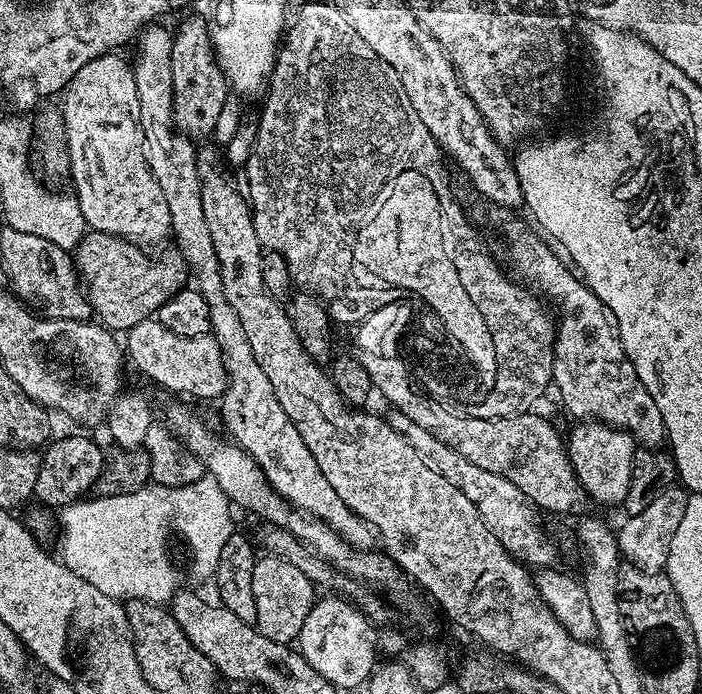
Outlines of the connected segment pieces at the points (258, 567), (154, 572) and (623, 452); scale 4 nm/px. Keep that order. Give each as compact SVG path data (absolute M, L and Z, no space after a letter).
M261 555L254 566L254 610L255 626L270 642L291 645L299 637L302 622L306 622L306 614L315 606L318 599L316 585L298 570L298 566L290 566L277 556Z
M207 474L190 485L176 488L152 482L130 494L77 500L58 512L59 555L78 578L90 582L90 586L98 586L102 594L121 602L145 600L164 606L178 592L176 568L168 557L168 535L172 528L184 539L192 555L193 570L202 579L211 581L216 575L218 554L222 554L226 538L234 531L231 510L226 494Z
M580 422L576 429L566 436L568 457L576 471L585 493L592 496L600 504L623 505L626 490L630 490L630 470L632 456L638 450L638 445L629 432L620 428L612 428L609 424L595 422Z

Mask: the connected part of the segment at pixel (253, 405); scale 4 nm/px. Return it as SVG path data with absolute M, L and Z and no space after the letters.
M156 22L145 27L139 33L140 53L136 56L136 64L131 65L134 74L134 86L138 90L138 118L144 135L144 151L148 158L148 165L158 182L162 186L162 194L166 194L166 206L170 206L170 222L172 223L171 235L176 236L175 247L181 256L187 271L194 279L194 286L206 298L206 306L210 308L211 335L215 336L218 346L224 351L224 364L228 367L228 384L224 388L223 396L219 397L220 416L224 419L224 428L229 432L235 445L243 450L251 460L262 470L262 474L270 482L272 489L283 500L288 501L293 508L315 518L324 520L346 542L350 542L356 548L371 549L374 544L374 533L370 525L338 494L334 494L334 486L326 482L322 470L318 470L318 462L314 462L314 454L306 450L306 442L302 442L302 434L290 418L286 418L286 410L278 403L278 397L274 395L274 386L270 386L270 378L262 374L262 366L254 359L254 350L250 350L250 342L246 342L246 330L242 330L242 322L238 322L238 314L230 302L226 302L226 290L222 290L222 274L218 270L218 254L214 254L214 242L210 242L210 230L206 227L206 218L202 215L202 186L198 182L198 166L196 165L197 145L183 136L178 129L172 115L174 114L174 74L170 70L170 58L172 57L173 33L163 28L163 23Z

